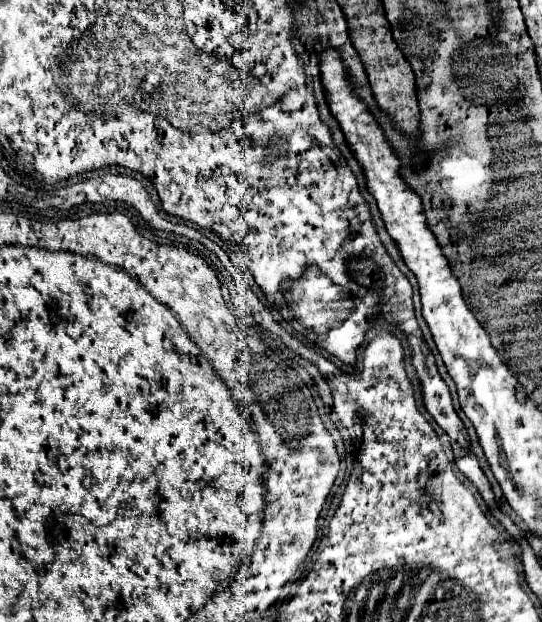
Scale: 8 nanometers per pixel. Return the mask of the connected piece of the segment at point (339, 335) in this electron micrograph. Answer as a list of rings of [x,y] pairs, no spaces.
[[[340,324],[334,330],[328,332],[326,340],[320,340],[320,346],[324,346],[328,352],[338,356],[346,364],[354,364],[356,360],[356,348],[364,342],[364,334],[370,328],[370,324]]]

